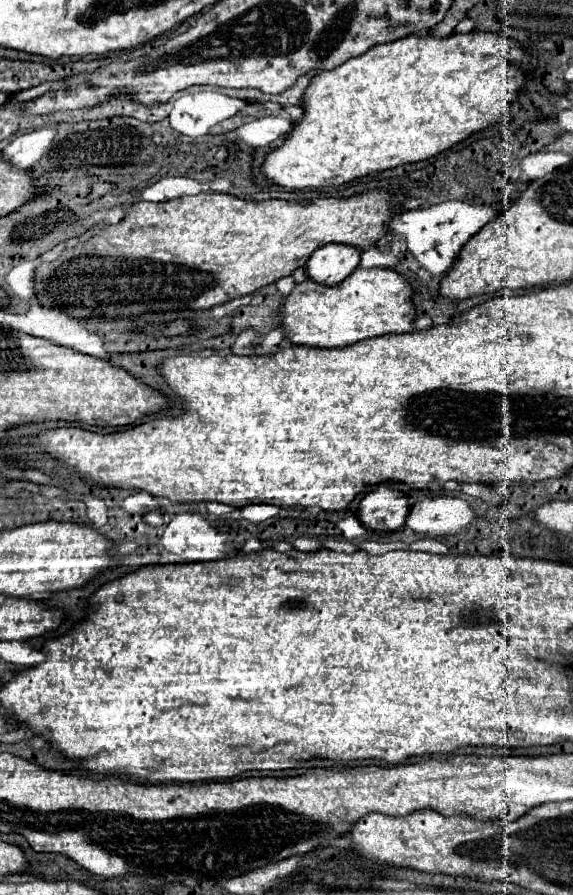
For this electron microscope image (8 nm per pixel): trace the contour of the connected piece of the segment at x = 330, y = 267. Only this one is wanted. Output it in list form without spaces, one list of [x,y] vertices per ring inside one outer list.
[[[323,245],[317,249],[305,267],[307,277],[311,281],[321,285],[339,285],[343,279],[347,279],[359,265],[361,251],[349,245]]]

